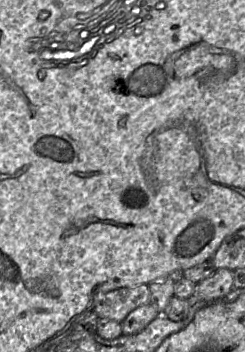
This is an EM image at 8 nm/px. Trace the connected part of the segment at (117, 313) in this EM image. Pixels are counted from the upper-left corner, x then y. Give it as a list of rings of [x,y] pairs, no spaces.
[[[141,284],[100,294],[95,300],[93,311],[99,318],[121,323],[130,312],[147,303],[150,303],[149,286]]]

